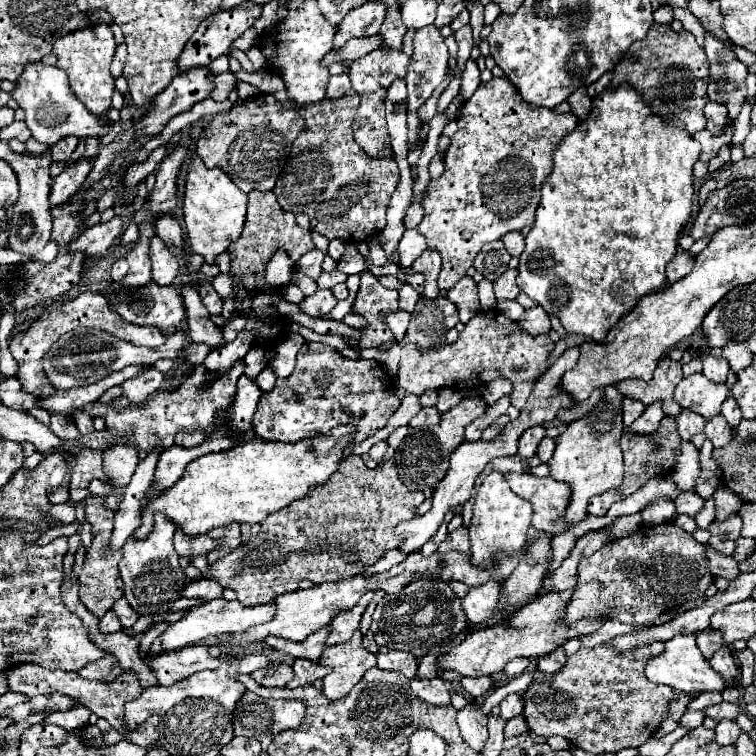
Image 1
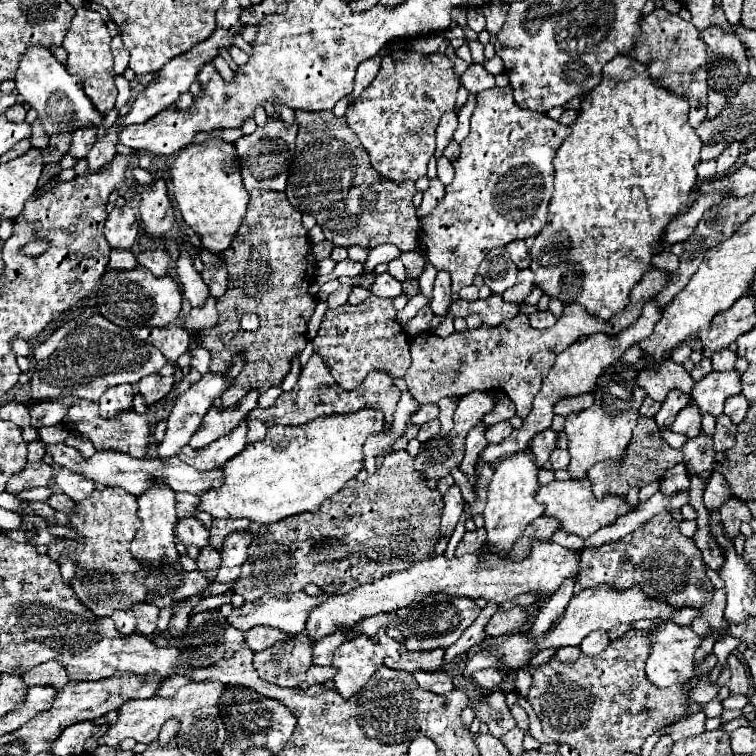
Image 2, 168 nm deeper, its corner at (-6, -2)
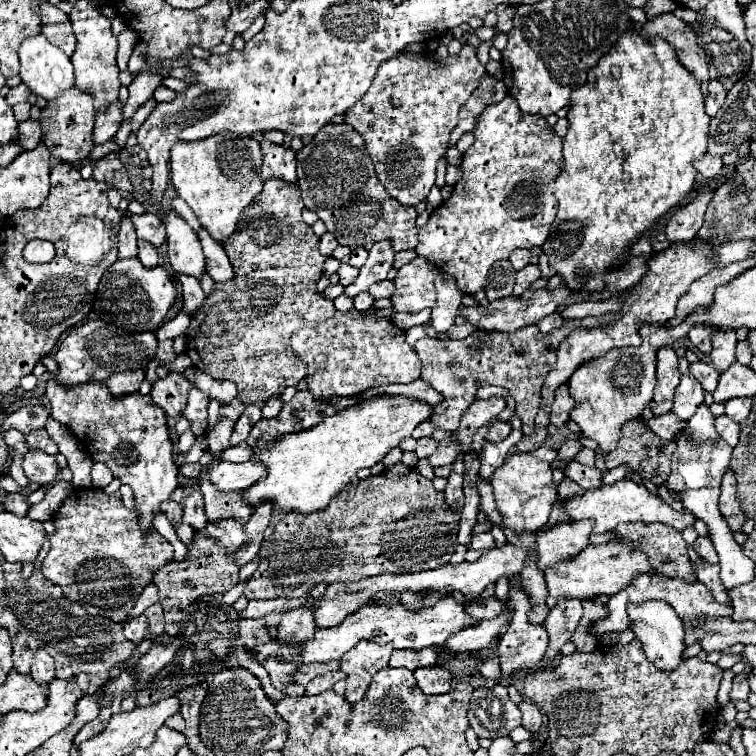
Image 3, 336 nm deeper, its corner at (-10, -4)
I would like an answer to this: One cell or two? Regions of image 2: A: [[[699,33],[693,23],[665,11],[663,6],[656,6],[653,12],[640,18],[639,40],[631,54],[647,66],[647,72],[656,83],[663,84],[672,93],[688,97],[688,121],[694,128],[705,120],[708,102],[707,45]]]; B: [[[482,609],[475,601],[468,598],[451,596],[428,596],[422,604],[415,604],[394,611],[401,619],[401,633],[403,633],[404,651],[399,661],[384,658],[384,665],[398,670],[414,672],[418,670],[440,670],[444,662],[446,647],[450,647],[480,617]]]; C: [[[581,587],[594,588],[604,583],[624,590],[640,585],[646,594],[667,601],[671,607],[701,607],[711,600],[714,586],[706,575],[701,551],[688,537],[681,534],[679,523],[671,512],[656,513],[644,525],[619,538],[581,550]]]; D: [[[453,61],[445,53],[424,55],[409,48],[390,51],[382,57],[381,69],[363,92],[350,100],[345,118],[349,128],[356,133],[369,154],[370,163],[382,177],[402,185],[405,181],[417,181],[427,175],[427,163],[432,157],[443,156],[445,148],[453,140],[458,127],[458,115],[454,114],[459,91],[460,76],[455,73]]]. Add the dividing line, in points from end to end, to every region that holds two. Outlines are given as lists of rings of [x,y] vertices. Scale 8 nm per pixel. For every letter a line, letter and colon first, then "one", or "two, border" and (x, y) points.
A: one
B: two, border (445, 648), (438, 647), (431, 650), (404, 649)
C: one
D: two, border (453, 112), (448, 111), (436, 126), (434, 155)

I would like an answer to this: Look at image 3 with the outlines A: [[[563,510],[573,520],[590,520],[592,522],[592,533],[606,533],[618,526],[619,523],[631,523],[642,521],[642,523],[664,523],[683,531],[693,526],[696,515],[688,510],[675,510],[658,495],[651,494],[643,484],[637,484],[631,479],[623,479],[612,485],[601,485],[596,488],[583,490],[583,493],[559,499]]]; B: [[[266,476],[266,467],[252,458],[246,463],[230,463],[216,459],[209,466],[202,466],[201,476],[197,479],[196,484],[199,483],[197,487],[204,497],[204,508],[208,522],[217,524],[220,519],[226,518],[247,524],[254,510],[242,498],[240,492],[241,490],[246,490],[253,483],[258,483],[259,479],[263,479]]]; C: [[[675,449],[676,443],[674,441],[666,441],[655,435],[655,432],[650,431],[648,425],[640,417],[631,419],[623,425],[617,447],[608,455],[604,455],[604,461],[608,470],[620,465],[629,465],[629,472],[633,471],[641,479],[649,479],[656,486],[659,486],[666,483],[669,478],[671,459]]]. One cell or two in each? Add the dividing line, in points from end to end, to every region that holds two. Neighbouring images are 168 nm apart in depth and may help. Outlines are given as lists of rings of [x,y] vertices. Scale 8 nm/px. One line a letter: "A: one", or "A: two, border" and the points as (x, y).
A: one
B: two, border (207, 466), (205, 473), (213, 486), (219, 490), (239, 492)
C: one

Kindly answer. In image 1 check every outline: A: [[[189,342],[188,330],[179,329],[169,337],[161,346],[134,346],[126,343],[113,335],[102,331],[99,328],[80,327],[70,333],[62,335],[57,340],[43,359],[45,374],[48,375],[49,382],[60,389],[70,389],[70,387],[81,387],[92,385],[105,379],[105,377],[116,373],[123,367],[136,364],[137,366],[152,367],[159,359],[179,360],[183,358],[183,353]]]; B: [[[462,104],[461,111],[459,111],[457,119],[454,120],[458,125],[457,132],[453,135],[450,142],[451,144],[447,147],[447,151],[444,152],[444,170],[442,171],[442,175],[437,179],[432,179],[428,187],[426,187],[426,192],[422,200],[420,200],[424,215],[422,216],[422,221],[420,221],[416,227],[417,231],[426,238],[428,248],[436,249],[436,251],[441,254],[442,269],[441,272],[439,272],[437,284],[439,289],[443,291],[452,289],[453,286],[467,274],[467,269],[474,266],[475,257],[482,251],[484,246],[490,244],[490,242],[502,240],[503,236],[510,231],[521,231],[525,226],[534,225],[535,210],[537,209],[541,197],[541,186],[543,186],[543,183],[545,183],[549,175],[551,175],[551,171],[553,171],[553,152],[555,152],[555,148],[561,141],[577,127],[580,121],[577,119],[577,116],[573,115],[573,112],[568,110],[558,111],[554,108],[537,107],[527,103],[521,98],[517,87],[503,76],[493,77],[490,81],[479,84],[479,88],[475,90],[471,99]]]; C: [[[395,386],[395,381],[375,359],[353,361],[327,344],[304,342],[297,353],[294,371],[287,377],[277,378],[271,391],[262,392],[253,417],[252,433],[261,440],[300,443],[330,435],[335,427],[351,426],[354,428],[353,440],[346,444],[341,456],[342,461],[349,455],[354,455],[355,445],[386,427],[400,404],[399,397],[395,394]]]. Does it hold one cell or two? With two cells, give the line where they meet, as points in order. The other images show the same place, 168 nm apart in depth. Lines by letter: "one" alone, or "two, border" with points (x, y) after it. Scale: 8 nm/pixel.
A: one
B: one
C: one

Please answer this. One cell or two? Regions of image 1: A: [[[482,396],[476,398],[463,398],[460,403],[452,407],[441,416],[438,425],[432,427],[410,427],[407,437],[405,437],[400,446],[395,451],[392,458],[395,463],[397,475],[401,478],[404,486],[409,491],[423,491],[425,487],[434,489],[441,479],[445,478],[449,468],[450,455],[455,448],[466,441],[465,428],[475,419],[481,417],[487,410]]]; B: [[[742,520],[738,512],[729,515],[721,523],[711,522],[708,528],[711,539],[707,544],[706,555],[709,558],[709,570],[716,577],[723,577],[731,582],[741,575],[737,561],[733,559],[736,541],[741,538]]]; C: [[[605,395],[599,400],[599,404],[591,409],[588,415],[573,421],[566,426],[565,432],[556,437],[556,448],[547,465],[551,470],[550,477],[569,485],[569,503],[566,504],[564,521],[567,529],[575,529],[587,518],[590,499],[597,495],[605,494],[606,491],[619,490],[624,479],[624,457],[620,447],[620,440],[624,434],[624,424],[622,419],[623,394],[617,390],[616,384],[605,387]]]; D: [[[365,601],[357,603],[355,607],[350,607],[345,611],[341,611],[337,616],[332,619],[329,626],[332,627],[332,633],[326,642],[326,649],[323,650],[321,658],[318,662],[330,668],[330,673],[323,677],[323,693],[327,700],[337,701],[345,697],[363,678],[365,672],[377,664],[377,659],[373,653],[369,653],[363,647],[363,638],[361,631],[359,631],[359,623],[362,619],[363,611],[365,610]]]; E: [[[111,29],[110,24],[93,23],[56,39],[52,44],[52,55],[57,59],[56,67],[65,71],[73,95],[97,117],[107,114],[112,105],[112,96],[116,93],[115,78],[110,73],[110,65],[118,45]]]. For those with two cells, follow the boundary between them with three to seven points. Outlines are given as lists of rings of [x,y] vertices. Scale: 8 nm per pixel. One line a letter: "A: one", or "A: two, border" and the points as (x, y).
A: one
B: two, border (707, 545), (720, 553), (731, 556)
C: one
D: two, border (358, 630), (344, 642), (326, 646)
E: one

